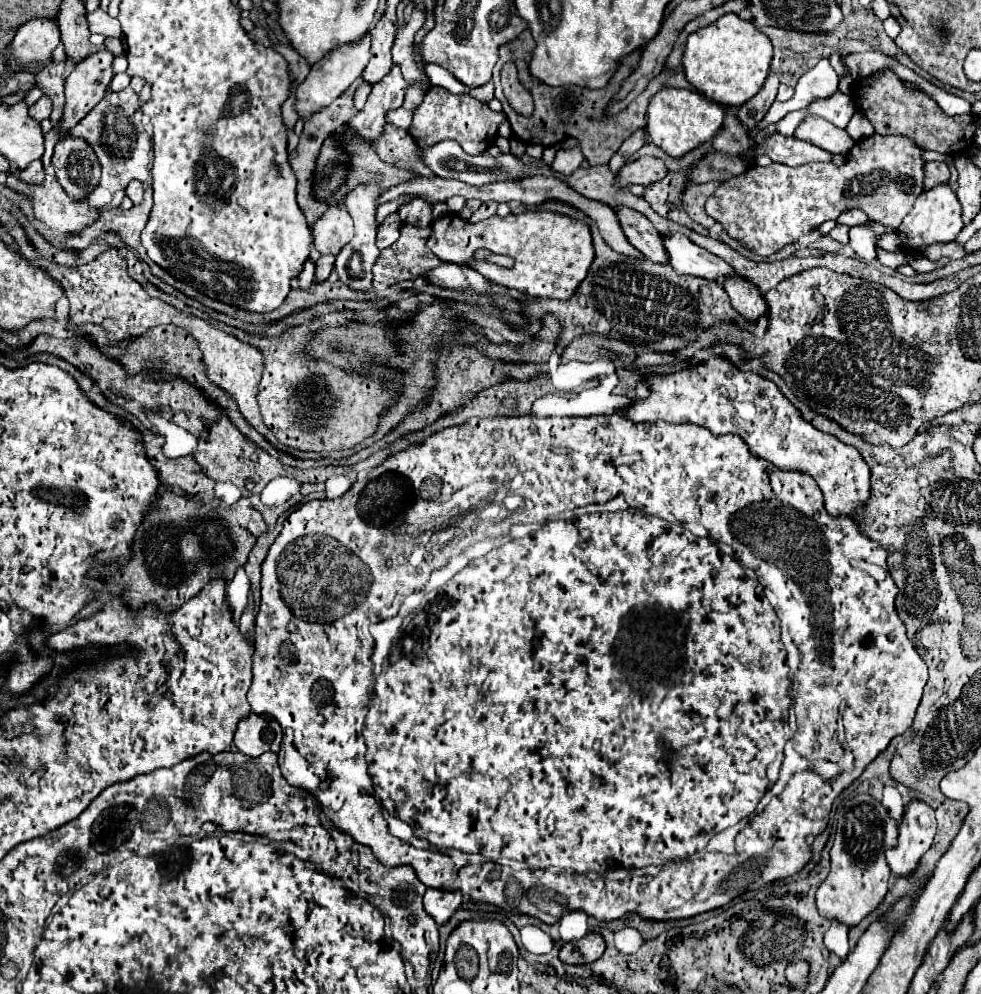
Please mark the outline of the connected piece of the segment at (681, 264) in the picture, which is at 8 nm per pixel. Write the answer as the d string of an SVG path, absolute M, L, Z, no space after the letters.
M674 232L662 234L662 244L668 252L668 262L678 274L702 276L708 280L718 280L726 276L734 276L730 264L720 260L720 256L710 254L708 250L694 244L690 238Z

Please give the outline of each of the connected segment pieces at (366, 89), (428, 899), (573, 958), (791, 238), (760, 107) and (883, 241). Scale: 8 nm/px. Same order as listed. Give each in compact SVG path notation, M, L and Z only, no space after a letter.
M362 82L362 84L358 86L358 90L356 90L356 94L354 94L354 106L356 106L356 110L362 110L362 108L364 108L364 102L366 102L366 98L368 98L370 90L372 90L372 84L368 84L368 82Z
M428 888L424 894L424 908L436 920L436 924L444 924L454 910L462 904L460 892L448 892L440 888Z
M588 932L584 938L568 942L560 950L560 960L568 964L588 964L598 960L606 950L606 942L602 934Z
M874 134L870 138L860 140L860 144L854 144L842 166L836 166L832 162L804 164L800 168L790 168L784 164L770 164L766 168L752 166L744 174L722 182L720 188L708 198L706 212L712 218L716 218L732 238L740 240L746 248L754 250L760 256L770 256L786 244L798 242L800 236L808 234L816 224L836 220L836 216L848 208L860 208L862 212L866 212L870 220L896 230L902 224L902 220L910 214L914 200L920 196L924 188L922 166L924 158L920 146L916 146L904 136Z
M774 72L766 78L766 82L764 82L764 86L762 86L762 90L752 98L752 100L748 100L746 104L742 104L740 108L738 108L738 118L742 120L742 124L748 128L748 130L752 130L762 118L764 118L764 114L768 112L768 108L772 106L772 102L774 102L774 98L776 98L776 94L778 94L778 84L780 84L780 78L778 78L778 74L774 76Z
M890 232L890 234L884 234L884 236L880 238L878 246L880 246L880 248L884 248L884 250L892 250L892 252L898 252L898 250L900 250L900 240L898 240L896 232Z

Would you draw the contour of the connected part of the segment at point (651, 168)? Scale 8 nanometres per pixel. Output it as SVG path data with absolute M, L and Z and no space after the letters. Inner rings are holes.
M644 156L644 158L638 158L624 166L618 174L618 182L620 182L620 186L628 186L628 184L646 186L646 184L662 180L666 174L668 174L668 168L660 158Z

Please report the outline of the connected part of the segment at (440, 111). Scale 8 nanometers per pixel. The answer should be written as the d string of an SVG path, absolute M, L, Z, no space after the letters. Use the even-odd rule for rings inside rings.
M432 86L426 92L424 102L414 110L414 120L408 132L418 142L418 146L434 146L442 140L456 140L464 152L482 154L492 146L500 124L506 120L508 116L504 112L490 110L488 104L472 98L470 94L456 96L440 86Z

